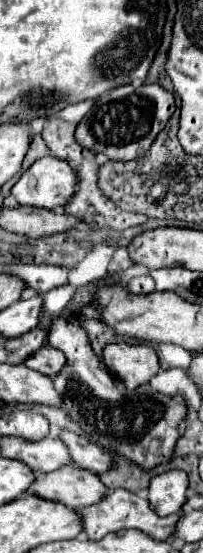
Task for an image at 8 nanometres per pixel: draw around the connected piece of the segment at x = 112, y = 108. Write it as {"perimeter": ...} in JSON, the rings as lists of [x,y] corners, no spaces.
{"perimeter":[[[159,84],[117,86],[105,92],[75,130],[75,140],[91,152],[101,152],[109,160],[137,160],[147,154],[153,138],[163,130],[175,112],[175,98]]]}

